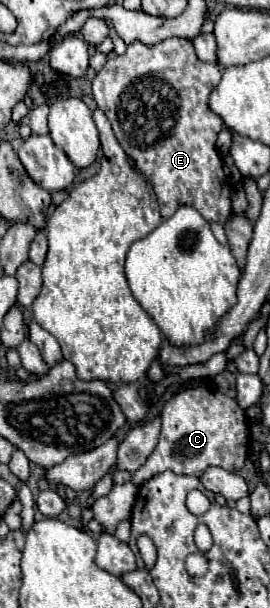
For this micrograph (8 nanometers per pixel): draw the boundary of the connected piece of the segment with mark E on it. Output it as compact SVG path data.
M168 38L152 48L144 46L142 42L132 42L126 54L110 58L92 82L94 100L108 116L120 146L130 158L136 160L138 170L152 180L162 218L170 218L170 214L184 204L194 206L208 222L224 224L230 218L232 184L224 174L224 164L216 150L216 136L224 128L224 122L208 110L208 96L220 78L220 66L198 60L190 40Z

